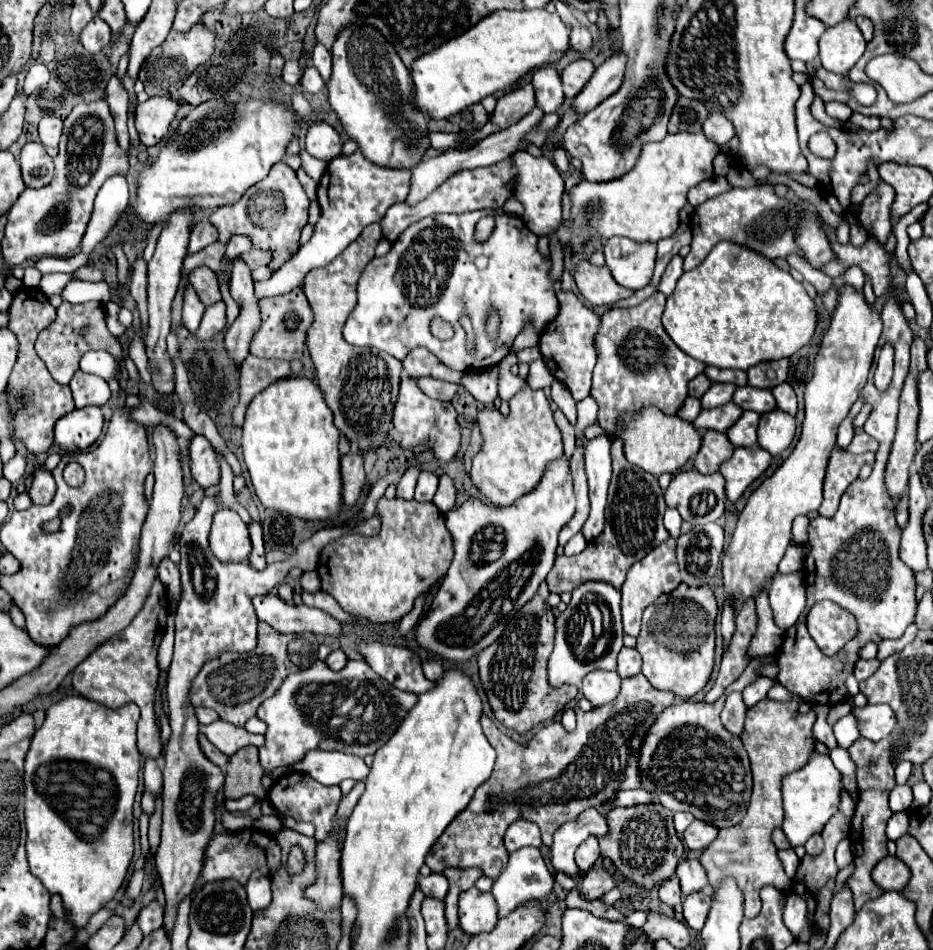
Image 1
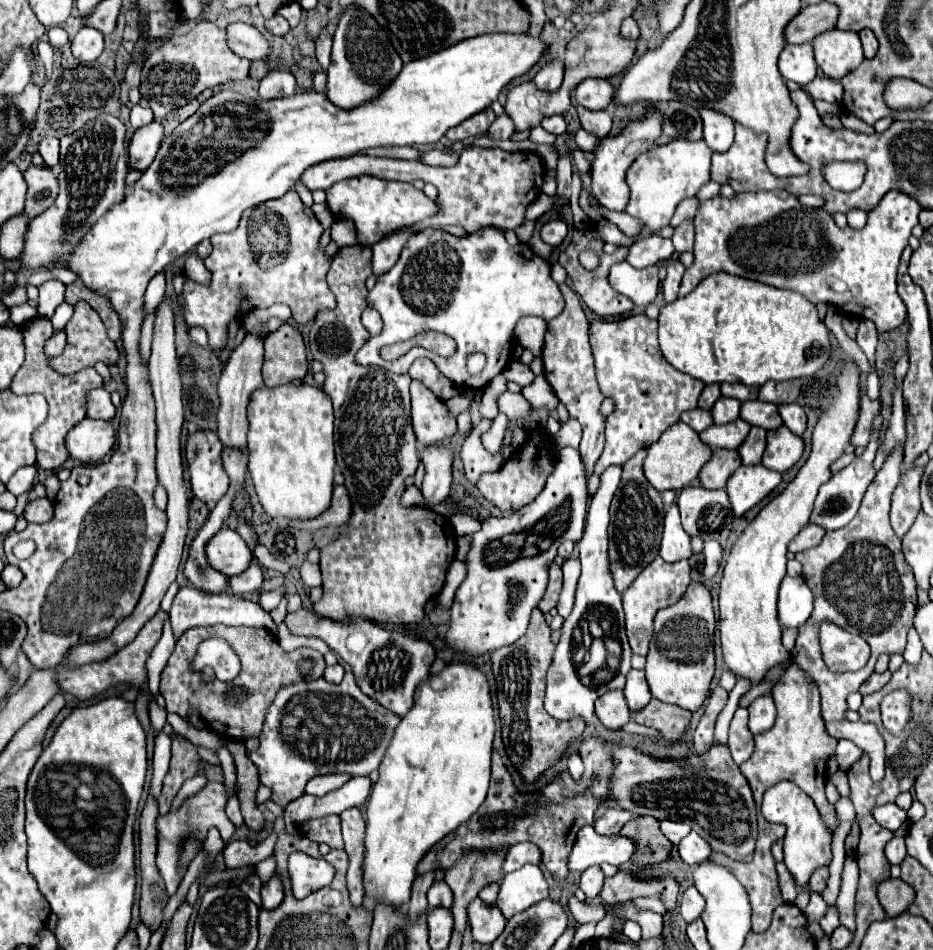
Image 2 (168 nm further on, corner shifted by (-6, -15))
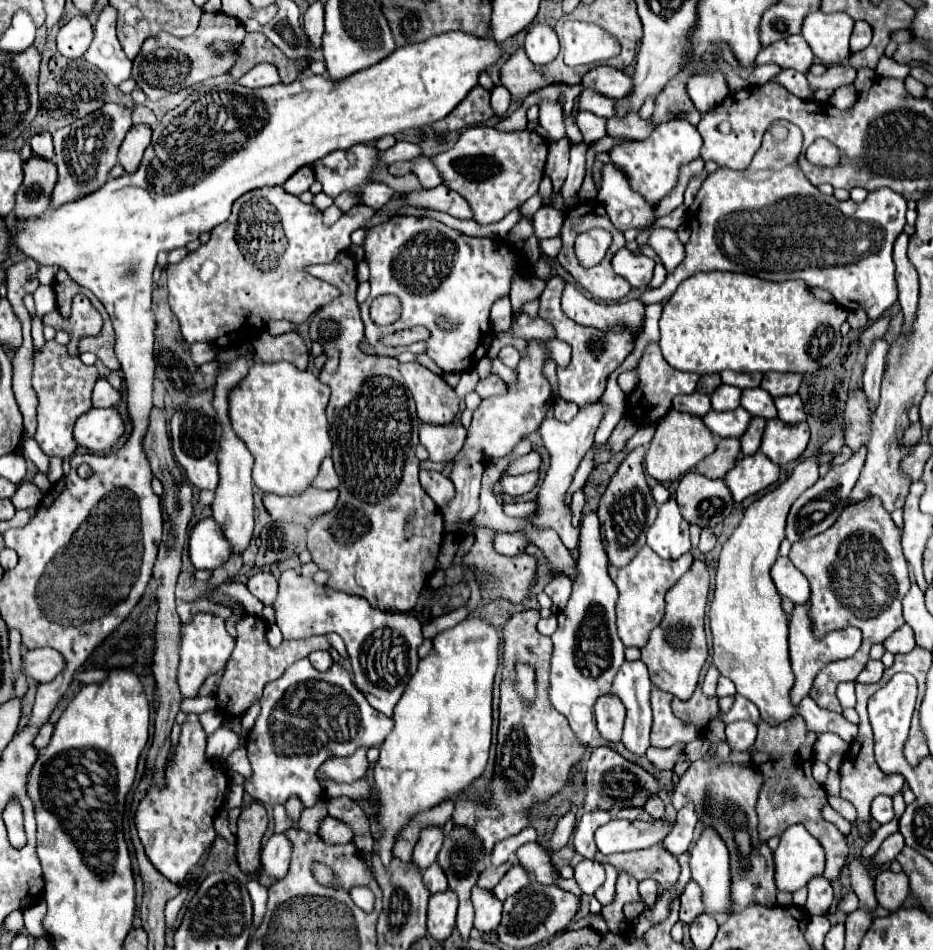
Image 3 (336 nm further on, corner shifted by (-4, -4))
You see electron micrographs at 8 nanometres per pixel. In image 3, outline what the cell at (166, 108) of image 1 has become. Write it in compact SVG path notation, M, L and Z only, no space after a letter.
M134 125L128 131L118 151L118 163L124 167L126 173L134 173L138 169L144 149L150 145L150 137L152 129L148 125Z

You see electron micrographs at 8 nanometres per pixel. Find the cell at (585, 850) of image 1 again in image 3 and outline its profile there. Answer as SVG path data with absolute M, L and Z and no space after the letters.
M582 859L574 867L574 879L584 895L594 895L594 891L604 883L604 867L592 859Z

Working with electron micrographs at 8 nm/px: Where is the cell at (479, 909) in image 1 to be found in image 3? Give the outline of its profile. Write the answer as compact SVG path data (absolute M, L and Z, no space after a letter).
M474 887L472 889L472 903L474 903L474 927L482 933L490 933L500 925L500 915L502 915L502 901L486 889Z

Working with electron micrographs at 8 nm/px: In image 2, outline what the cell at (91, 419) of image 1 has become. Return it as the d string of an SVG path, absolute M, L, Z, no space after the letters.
M84 418L66 436L66 448L70 458L82 464L94 464L102 460L114 446L114 430L110 422Z

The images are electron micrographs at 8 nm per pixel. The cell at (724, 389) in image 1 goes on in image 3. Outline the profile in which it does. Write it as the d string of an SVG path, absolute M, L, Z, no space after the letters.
M720 385L712 395L712 409L714 411L732 411L736 407L740 407L740 395L742 391L732 387L732 385Z

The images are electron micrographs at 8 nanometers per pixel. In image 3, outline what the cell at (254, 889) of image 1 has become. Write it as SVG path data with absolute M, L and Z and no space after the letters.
M274 833L262 849L262 873L282 879L288 871L292 855L292 843L288 843L286 833Z

